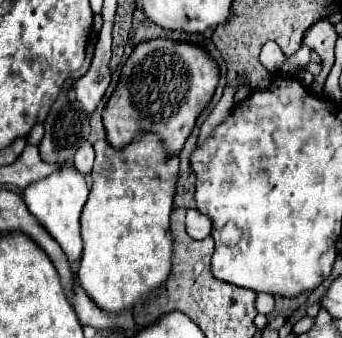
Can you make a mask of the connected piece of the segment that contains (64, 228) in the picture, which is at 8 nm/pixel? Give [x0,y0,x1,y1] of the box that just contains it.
[24,167,90,263]

